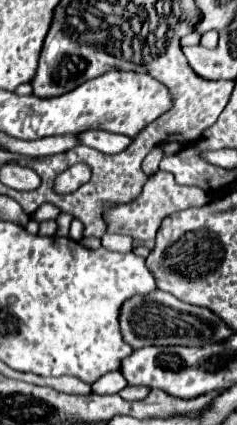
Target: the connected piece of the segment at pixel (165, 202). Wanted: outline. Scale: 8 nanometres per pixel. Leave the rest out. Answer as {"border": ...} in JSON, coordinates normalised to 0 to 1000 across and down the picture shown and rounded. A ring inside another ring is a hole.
{"border":[[[662,402],[662,407],[646,407],[620,421],[595,459],[561,478],[494,482],[494,487],[451,496],[451,529],[460,529],[451,548],[511,548],[511,553],[544,553],[544,558],[561,558],[578,567],[629,567],[629,562],[654,562],[662,539],[679,534],[679,520],[696,511],[713,511],[738,496],[772,496],[772,492],[806,492],[806,487],[848,487],[873,473],[882,473],[882,464],[873,464],[873,454],[857,454],[857,445],[747,435],[722,407]]]}

